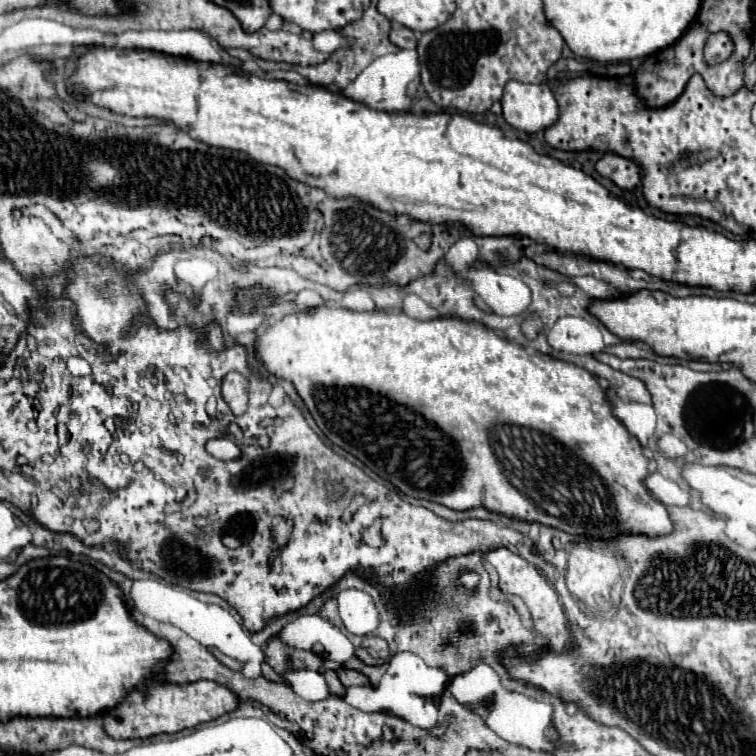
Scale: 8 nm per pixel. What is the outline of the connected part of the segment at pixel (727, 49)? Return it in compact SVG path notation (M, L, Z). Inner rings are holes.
M725 32L715 33L707 40L705 60L709 64L719 64L719 62L727 60L731 54L733 54L733 42L729 40L729 36Z

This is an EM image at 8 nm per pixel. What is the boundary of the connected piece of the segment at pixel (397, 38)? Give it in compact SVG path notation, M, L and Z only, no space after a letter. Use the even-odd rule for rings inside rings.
M395 26L389 34L391 42L399 48L415 48L417 46L417 34L405 26Z

